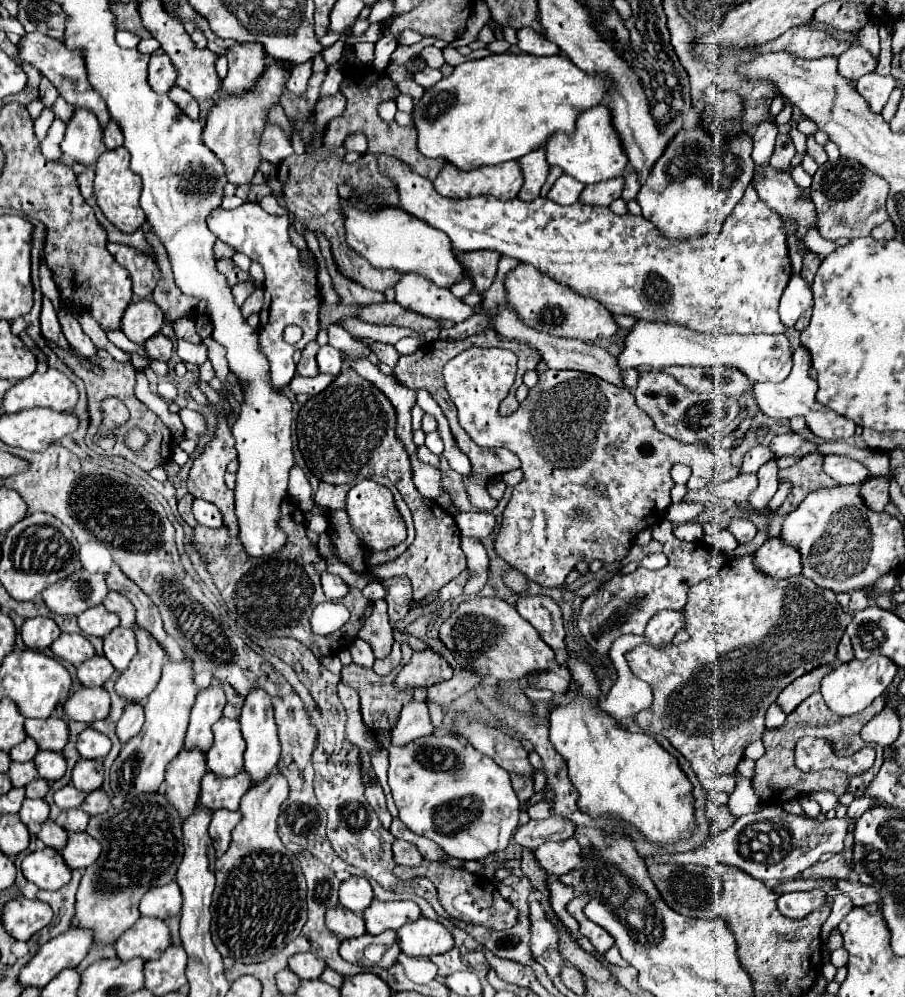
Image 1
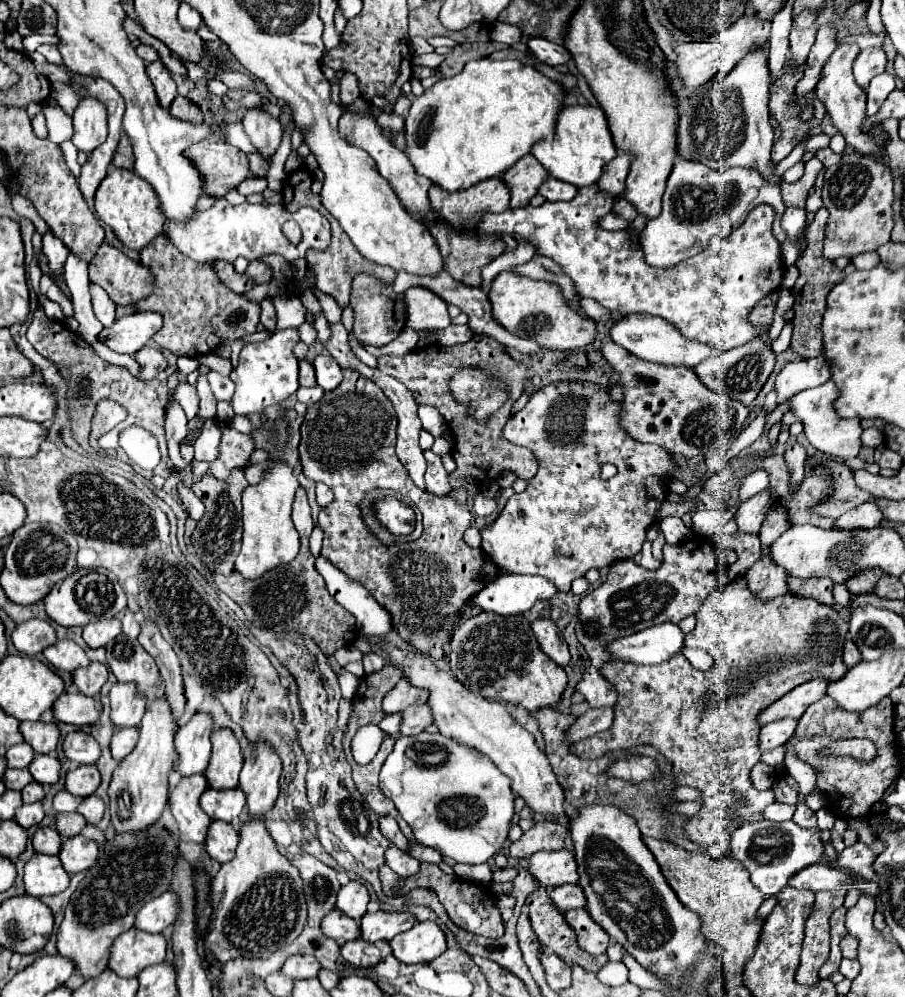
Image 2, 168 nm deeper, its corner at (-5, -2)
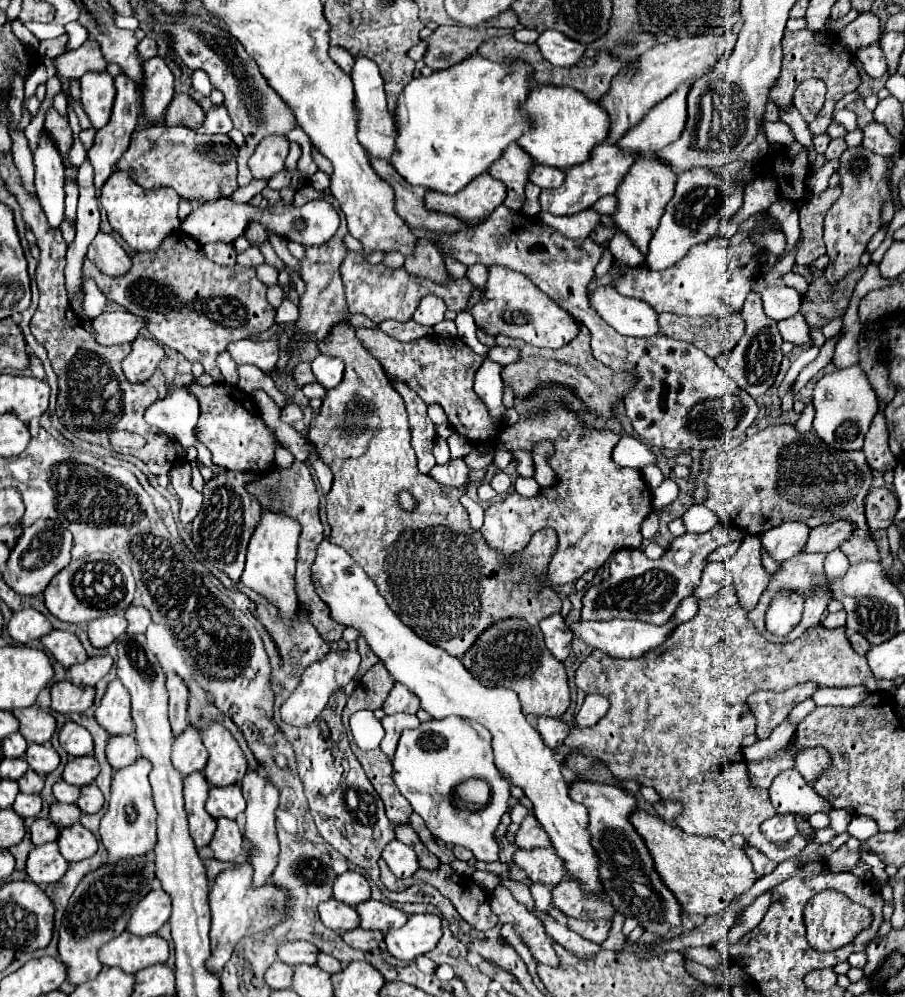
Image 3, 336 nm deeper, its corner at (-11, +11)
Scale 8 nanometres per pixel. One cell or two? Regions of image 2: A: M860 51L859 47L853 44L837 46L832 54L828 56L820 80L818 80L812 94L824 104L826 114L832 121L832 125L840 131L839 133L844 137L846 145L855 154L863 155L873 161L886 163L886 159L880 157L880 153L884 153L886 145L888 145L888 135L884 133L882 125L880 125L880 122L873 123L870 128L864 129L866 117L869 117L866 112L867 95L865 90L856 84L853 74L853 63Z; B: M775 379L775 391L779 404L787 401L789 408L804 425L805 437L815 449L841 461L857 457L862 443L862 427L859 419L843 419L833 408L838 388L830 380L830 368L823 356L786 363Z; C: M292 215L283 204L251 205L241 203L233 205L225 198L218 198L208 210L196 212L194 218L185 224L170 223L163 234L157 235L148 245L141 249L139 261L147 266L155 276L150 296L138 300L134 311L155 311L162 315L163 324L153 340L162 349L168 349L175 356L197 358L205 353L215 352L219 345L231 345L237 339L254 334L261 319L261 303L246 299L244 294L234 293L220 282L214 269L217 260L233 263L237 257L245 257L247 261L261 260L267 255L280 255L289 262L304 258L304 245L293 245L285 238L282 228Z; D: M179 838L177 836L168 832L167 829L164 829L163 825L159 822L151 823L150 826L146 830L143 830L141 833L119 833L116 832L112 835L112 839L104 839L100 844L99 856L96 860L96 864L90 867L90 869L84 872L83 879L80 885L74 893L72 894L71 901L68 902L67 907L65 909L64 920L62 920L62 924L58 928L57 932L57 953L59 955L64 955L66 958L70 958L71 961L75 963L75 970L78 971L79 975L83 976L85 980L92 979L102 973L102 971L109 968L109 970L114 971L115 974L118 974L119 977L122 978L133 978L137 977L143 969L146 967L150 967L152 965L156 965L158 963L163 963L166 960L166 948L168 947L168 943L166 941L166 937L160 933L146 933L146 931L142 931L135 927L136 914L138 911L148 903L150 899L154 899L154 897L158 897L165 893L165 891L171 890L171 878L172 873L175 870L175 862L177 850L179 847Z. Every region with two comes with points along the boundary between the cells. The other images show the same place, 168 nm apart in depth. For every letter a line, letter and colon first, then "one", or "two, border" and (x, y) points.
A: one
B: two, border (829, 380), (817, 386), (800, 390), (786, 400)
C: two, border (163, 233), (181, 252), (195, 260), (206, 261), (213, 259), (215, 261)
D: two, border (134, 927), (132, 926), (123, 932), (111, 944), (107, 962), (108, 967)

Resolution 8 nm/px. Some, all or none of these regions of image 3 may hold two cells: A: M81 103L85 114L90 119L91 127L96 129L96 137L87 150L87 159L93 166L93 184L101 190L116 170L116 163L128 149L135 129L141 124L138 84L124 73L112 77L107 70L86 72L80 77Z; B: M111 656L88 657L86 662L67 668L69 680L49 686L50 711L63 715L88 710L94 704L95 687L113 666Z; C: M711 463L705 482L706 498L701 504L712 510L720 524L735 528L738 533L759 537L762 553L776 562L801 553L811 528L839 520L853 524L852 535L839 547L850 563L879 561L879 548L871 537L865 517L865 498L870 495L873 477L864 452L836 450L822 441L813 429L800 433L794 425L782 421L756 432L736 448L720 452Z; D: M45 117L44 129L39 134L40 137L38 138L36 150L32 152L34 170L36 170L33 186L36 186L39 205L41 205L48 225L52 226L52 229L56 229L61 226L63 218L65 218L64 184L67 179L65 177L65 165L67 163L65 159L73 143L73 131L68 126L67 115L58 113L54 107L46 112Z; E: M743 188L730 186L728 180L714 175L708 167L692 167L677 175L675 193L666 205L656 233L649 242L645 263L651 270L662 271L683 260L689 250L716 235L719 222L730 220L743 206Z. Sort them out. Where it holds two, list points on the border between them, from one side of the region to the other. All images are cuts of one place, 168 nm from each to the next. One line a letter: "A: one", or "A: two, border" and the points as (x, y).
A: two, border (114, 77), (115, 92), (111, 114), (105, 124), (96, 130)
B: two, border (68, 680), (76, 685), (94, 687)
C: two, border (810, 528), (801, 521), (785, 521), (771, 527), (758, 536)
D: two, border (44, 129), (53, 137), (56, 148), (65, 158)
E: one

